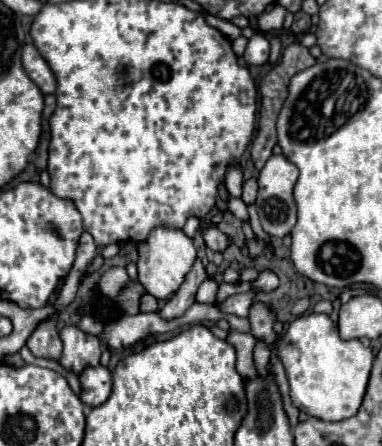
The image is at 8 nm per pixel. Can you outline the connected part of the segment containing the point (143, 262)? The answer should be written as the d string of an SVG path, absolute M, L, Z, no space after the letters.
M167 225L155 227L147 239L137 241L137 271L139 271L139 281L145 285L145 289L155 297L155 299L167 299L171 297L179 285L183 283L185 275L189 273L197 251L193 241L181 231L181 229L171 229Z

